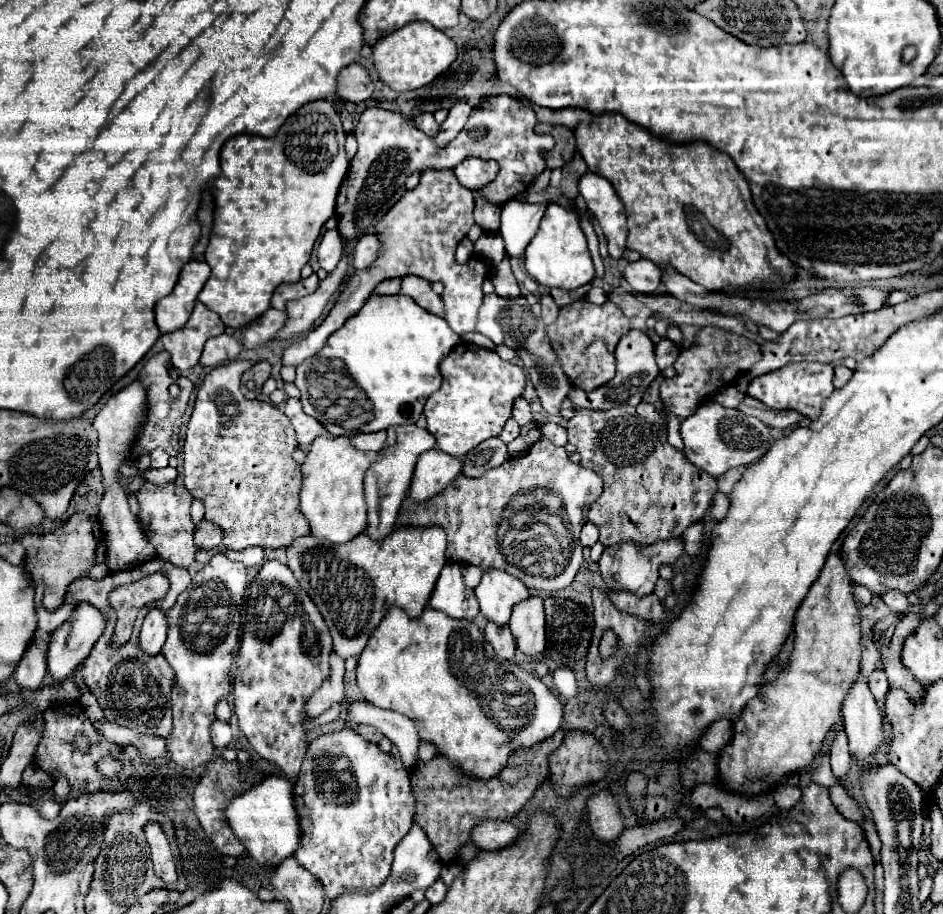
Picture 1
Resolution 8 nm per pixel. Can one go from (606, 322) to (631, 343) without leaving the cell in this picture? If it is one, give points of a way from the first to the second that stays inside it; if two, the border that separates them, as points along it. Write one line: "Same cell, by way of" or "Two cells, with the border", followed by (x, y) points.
Two cells, with the border (573, 387), (582, 388), (584, 392), (590, 393), (612, 380), (616, 373), (615, 351), (617, 345), (631, 330)

